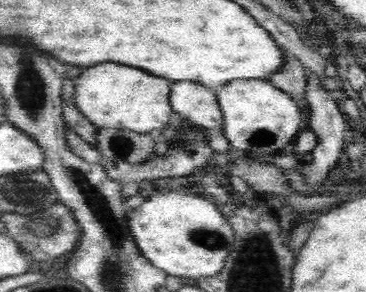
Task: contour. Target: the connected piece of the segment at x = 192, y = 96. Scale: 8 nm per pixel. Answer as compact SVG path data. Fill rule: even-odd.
M173 82L172 96L170 96L170 104L173 111L178 112L190 119L192 124L203 126L210 129L217 135L224 133L224 115L218 104L217 96L207 87L194 82Z

